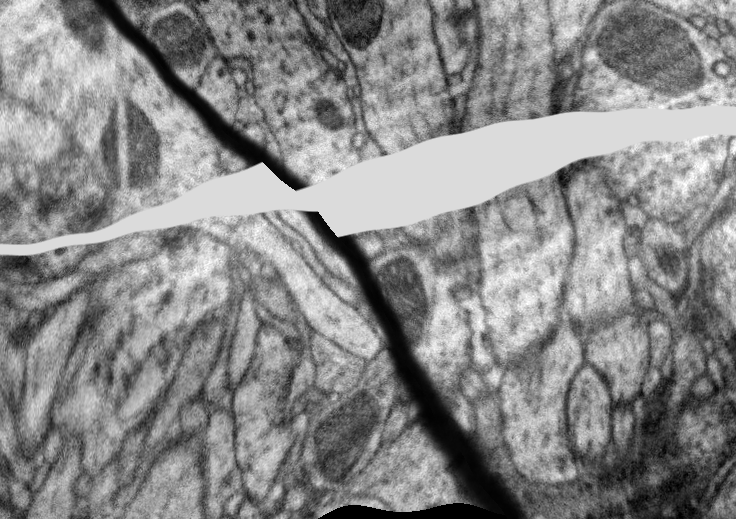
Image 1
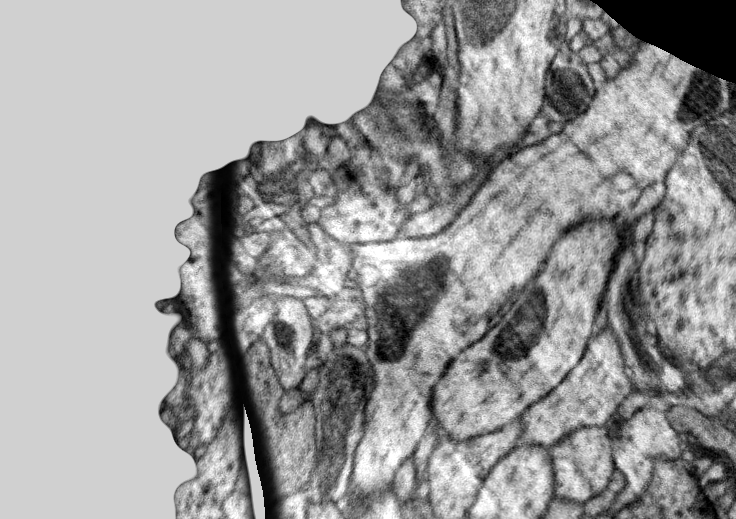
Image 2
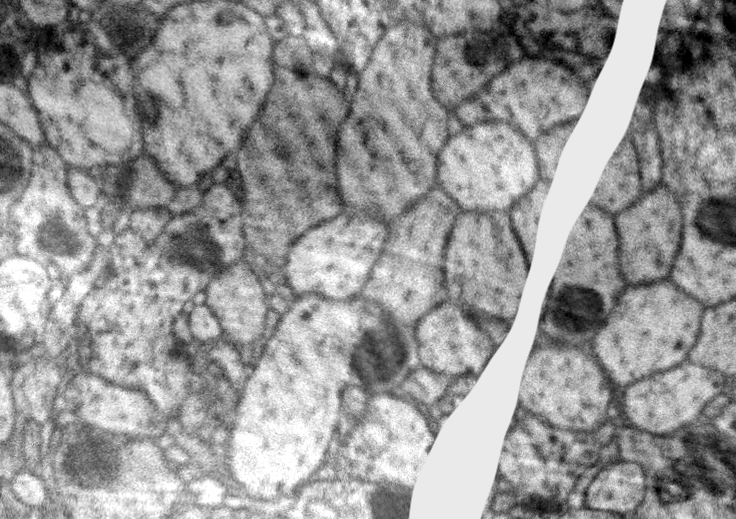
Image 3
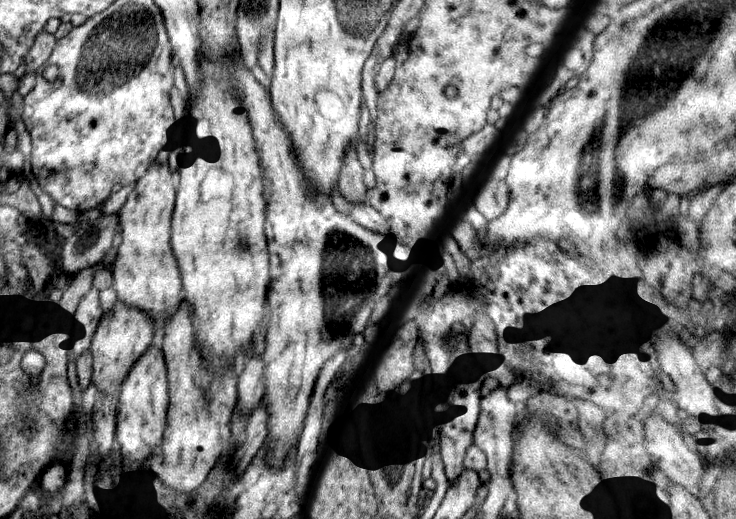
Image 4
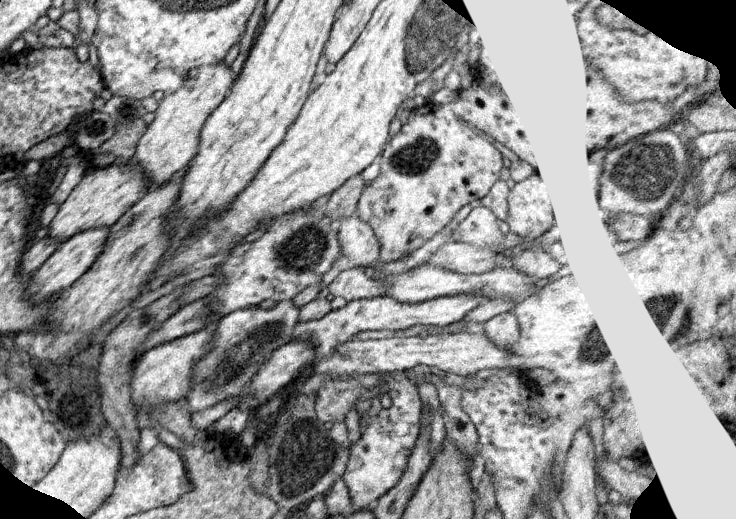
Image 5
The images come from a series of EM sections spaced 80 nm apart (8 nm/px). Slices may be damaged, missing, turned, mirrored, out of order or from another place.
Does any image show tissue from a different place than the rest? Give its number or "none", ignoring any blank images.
3

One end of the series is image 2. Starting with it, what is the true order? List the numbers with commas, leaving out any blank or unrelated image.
2, 4, 1, 5

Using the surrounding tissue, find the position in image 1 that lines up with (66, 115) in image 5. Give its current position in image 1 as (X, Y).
(705, 274)

